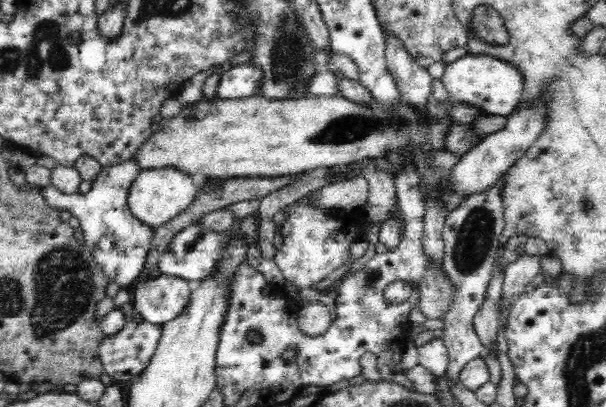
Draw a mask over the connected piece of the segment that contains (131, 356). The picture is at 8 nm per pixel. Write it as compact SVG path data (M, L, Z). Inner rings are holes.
M146 321L126 322L122 331L113 337L105 337L100 343L98 359L102 363L103 372L118 385L128 383L132 379L136 380L152 360L161 336L162 326L153 326L152 323Z

